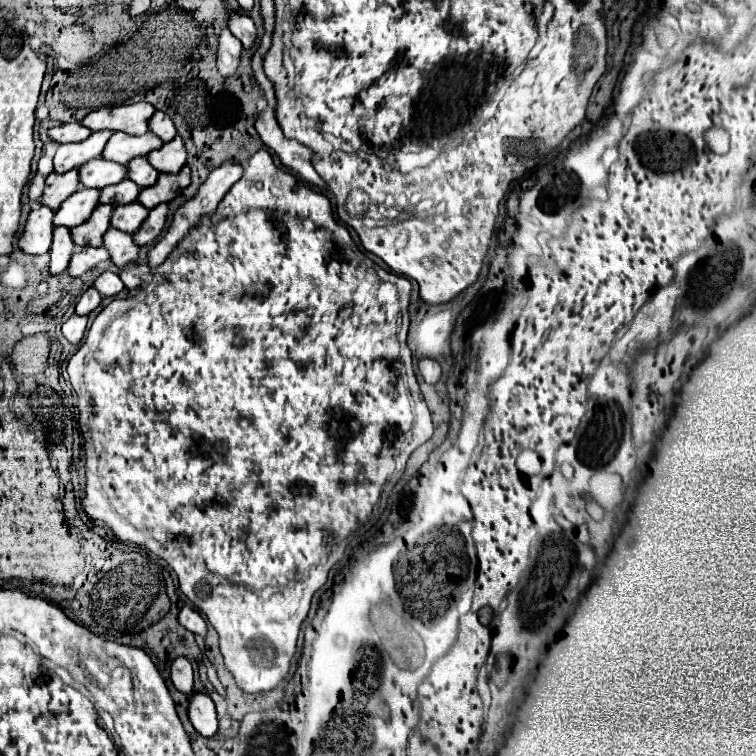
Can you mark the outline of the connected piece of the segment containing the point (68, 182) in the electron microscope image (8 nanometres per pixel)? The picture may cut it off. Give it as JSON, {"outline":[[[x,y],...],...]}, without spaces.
{"outline":[[[78,170],[66,172],[66,174],[50,174],[46,178],[46,188],[42,194],[42,200],[38,200],[40,204],[46,204],[52,212],[56,212],[60,208],[60,204],[72,196],[76,190],[80,188],[78,182]]]}

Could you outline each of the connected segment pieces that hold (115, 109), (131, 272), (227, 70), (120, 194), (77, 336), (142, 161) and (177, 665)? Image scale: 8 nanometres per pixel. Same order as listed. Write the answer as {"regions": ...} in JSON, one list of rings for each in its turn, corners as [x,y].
{"regions":[[[[138,102],[130,106],[106,106],[90,112],[82,120],[82,126],[90,128],[92,132],[112,130],[126,132],[130,136],[142,136],[148,132],[148,120],[152,114],[154,106],[148,102]]],[[[132,264],[132,266],[126,266],[120,270],[120,278],[124,282],[124,286],[130,290],[130,288],[138,288],[142,284],[140,280],[140,274],[144,272],[144,266],[140,264]]],[[[224,26],[218,36],[218,54],[216,54],[216,66],[222,76],[232,76],[236,72],[240,64],[240,52],[242,52],[240,40],[228,30],[228,26]]],[[[122,180],[120,184],[114,184],[100,192],[100,204],[130,204],[138,198],[138,194],[140,188],[136,184],[130,184],[130,180]]],[[[72,314],[72,316],[62,324],[62,334],[64,334],[66,340],[72,342],[72,344],[78,344],[78,342],[82,340],[84,330],[86,330],[86,316]]],[[[134,158],[126,164],[126,168],[128,168],[128,178],[136,182],[140,188],[152,186],[158,178],[158,170],[152,168],[146,158]]],[[[180,656],[174,658],[170,664],[170,680],[174,684],[174,688],[182,694],[190,694],[192,692],[192,684],[194,684],[194,670],[188,658]]]]}

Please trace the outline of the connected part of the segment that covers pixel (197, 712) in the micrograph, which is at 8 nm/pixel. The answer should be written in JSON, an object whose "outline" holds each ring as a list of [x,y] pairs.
{"outline":[[[202,692],[192,694],[192,698],[188,702],[188,718],[190,718],[192,726],[196,728],[196,732],[200,732],[206,738],[214,736],[218,730],[218,718],[216,718],[214,702],[210,696],[206,696]]]}

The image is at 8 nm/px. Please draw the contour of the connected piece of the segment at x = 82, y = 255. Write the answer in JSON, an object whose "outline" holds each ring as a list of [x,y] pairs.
{"outline":[[[82,248],[82,250],[74,252],[74,256],[72,256],[72,260],[70,260],[66,272],[68,272],[70,276],[78,278],[78,276],[82,276],[84,272],[92,270],[96,264],[104,262],[104,260],[108,260],[106,248]]]}

